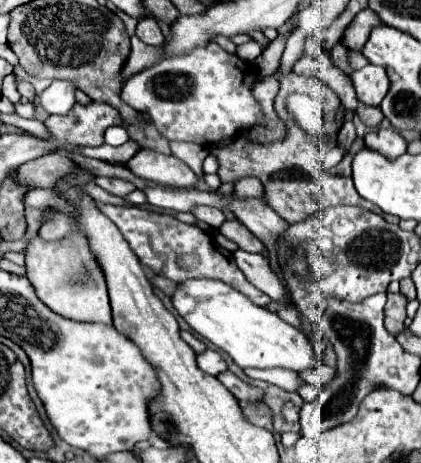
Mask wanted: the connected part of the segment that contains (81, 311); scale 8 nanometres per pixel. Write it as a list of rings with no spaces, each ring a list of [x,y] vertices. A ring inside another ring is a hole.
[[[74,233],[64,241],[52,241],[52,243],[42,241],[40,237],[30,239],[26,249],[26,269],[28,269],[26,277],[34,285],[38,299],[60,317],[84,323],[112,325],[106,281],[82,235]]]

